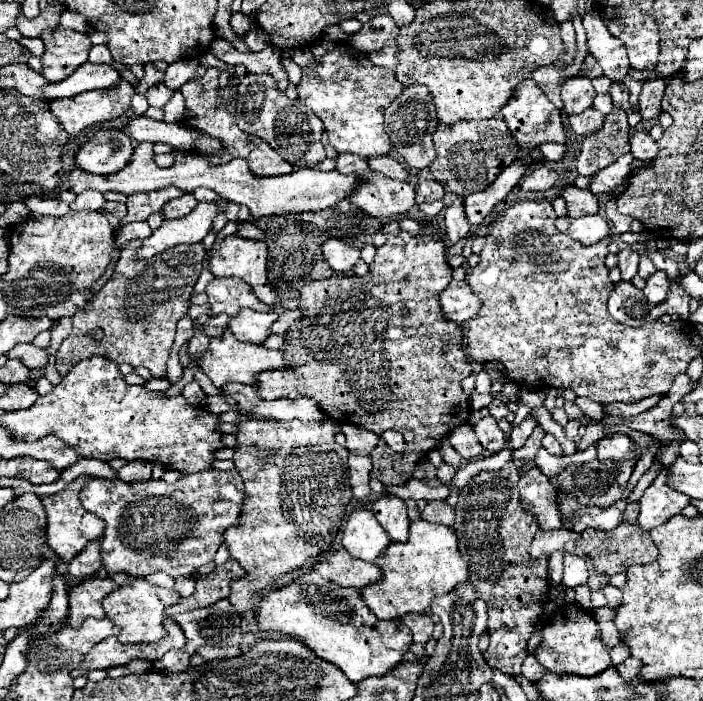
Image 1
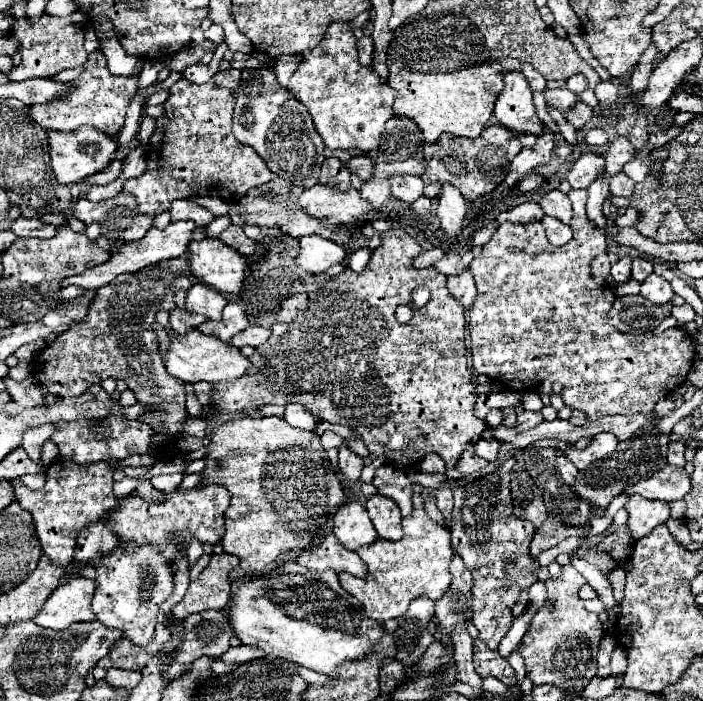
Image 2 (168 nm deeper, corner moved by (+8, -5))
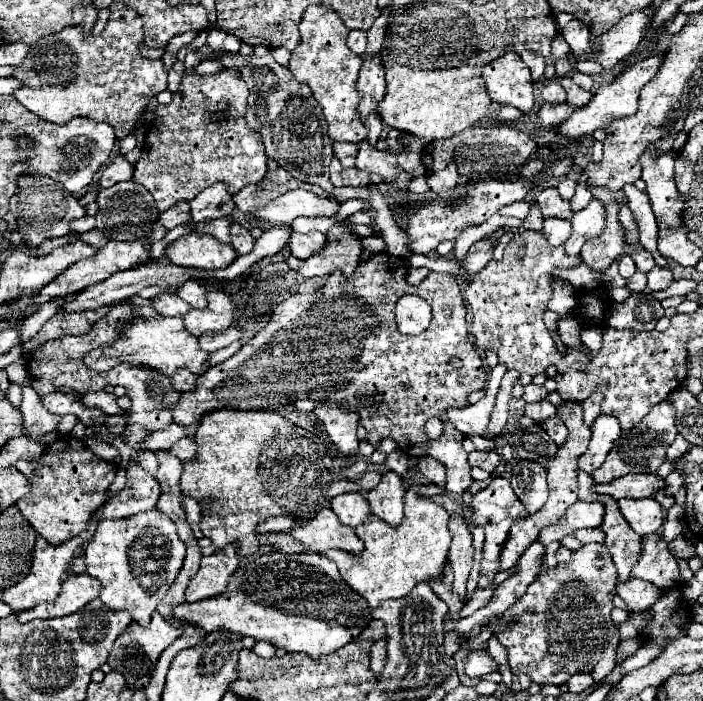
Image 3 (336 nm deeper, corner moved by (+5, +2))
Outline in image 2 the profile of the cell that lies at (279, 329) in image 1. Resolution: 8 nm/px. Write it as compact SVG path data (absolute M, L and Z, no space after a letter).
M253 325L253 327L247 327L245 331L241 331L239 335L235 335L235 339L231 341L231 345L237 345L237 347L243 347L243 345L259 347L261 343L267 341L269 335L271 335L271 329L261 327L261 325Z

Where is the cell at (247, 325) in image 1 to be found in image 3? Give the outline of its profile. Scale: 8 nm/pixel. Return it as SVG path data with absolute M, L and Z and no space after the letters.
M208 292L208 306L184 314L184 326L190 334L201 336L207 332L220 332L231 326L234 304L224 292Z

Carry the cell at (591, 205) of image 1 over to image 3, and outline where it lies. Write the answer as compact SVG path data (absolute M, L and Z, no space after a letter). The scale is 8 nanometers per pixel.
M546 188L536 196L536 202L540 204L540 212L542 218L562 218L562 220L570 220L572 218L572 210L570 210L570 202L562 200L556 188Z

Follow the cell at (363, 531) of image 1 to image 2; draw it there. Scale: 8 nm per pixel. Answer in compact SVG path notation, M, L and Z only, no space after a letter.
M357 501L345 503L335 511L333 533L339 543L343 543L343 547L351 551L359 551L361 547L373 545L377 541L377 531L365 507Z

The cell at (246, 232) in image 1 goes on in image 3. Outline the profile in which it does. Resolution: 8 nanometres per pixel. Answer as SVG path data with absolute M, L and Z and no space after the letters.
M232 224L230 226L230 234L232 234L232 248L238 254L248 254L254 246L254 238L250 236L250 232L246 228L242 228L240 224Z

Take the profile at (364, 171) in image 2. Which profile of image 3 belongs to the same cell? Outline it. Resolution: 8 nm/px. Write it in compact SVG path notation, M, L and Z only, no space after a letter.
M334 142L334 156L342 162L342 166L354 166L358 146L352 142Z

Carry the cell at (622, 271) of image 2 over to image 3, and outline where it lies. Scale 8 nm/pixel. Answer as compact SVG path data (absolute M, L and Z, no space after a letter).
M628 254L620 258L620 264L618 264L618 268L620 268L620 276L622 276L622 278L630 278L630 276L636 272L634 260L632 260Z

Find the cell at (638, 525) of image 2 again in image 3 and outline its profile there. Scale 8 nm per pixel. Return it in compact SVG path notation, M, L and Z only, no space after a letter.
M642 498L642 500L618 500L618 508L630 528L640 534L656 534L664 522L664 508L654 498Z

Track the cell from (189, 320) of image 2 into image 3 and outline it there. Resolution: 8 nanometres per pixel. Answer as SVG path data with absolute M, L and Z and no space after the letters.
M158 294L156 298L152 298L152 306L158 314L164 314L164 316L182 316L190 310L190 306L178 298L176 294Z

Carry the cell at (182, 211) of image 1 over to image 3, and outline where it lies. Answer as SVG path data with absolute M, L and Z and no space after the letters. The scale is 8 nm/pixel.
M222 182L206 188L190 202L190 214L194 222L210 220L210 218L224 218L230 216L234 210L232 194L222 186Z

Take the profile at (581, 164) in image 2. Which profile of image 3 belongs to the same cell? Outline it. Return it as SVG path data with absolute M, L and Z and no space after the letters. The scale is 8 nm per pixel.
M580 178L576 184L578 184L578 186L576 186L576 194L574 194L572 202L570 202L570 210L572 210L572 212L584 210L584 208L588 206L588 202L592 200L592 194L590 194L590 190L588 190L588 186L586 186L586 178Z

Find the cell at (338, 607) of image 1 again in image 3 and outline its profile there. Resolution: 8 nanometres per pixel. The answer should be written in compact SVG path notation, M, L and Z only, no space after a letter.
M280 552L262 554L256 560L242 564L232 574L228 588L220 596L198 600L192 604L182 602L174 608L172 616L178 622L202 628L204 632L226 628L242 636L252 636L254 640L272 642L274 646L284 648L288 652L304 652L312 658L332 654L334 650L346 646L348 642L358 638L360 632L372 620L366 600L360 594L356 594L346 582L342 582L338 568L332 560L328 560L322 554L280 554Z

